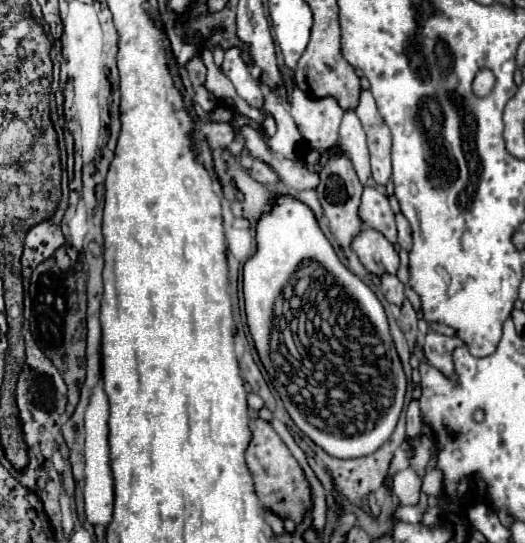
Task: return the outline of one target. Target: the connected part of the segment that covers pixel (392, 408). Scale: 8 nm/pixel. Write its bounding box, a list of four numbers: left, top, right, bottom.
[242,195,404,457]

